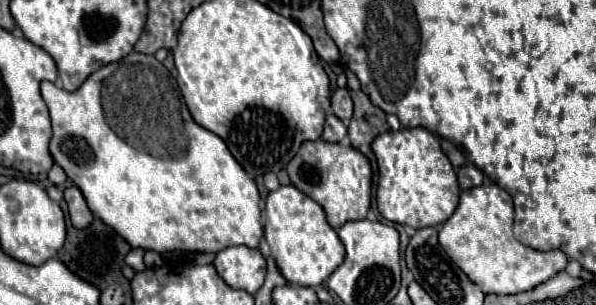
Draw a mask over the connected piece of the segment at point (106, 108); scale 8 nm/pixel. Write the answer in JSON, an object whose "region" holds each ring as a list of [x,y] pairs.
{"region":[[[129,53],[125,59],[105,65],[91,73],[87,81],[73,93],[59,89],[55,83],[43,81],[41,83],[41,95],[49,107],[51,115],[51,125],[53,125],[53,137],[51,137],[51,155],[55,163],[59,163],[67,177],[83,191],[87,205],[91,207],[93,215],[99,217],[107,227],[111,227],[119,237],[123,237],[133,249],[145,249],[145,251],[157,251],[157,253],[167,253],[167,251],[191,251],[191,253],[219,253],[225,247],[231,245],[245,245],[249,249],[257,249],[263,237],[263,225],[261,225],[261,207],[259,207],[259,189],[251,177],[239,167],[235,157],[227,151],[227,145],[223,139],[219,139],[215,133],[203,129],[203,127],[187,127],[183,115],[181,115],[181,91],[173,75],[165,69],[163,63],[159,63],[153,55],[143,55],[143,53]]]}

